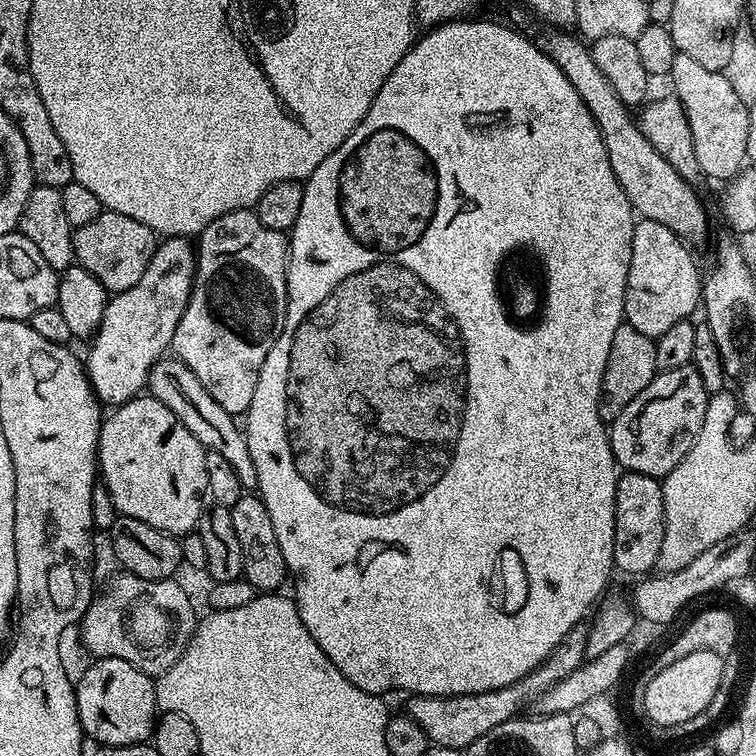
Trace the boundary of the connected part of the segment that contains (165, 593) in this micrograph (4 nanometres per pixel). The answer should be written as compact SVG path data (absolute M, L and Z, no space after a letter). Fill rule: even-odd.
M119 574L104 588L104 593L97 595L86 610L83 620L78 625L80 640L84 648L96 658L113 656L122 658L122 662L130 662L138 670L150 677L159 678L186 650L192 633L196 631L198 615L192 609L192 600L182 585L171 580L147 580L137 576Z

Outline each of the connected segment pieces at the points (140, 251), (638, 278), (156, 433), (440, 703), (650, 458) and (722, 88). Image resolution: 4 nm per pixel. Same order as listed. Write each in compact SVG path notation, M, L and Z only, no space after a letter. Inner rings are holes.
M101 211L94 222L86 222L86 226L75 229L72 233L72 255L79 267L85 268L109 293L130 290L146 274L146 266L150 266L150 258L156 252L158 237L150 230L150 226L142 226L142 222L134 222L134 218L126 218L126 214Z
M643 218L637 219L632 249L630 250L630 274L626 282L624 295L624 318L634 330L642 330L642 334L658 338L670 330L678 322L689 319L692 311L702 304L702 268L696 265L691 256L689 245L670 230L670 226L662 226L662 222L654 222Z
M150 394L135 396L109 412L112 413L103 417L100 426L98 472L117 513L138 518L138 522L146 522L146 526L154 526L163 532L183 534L193 531L200 523L200 514L206 504L206 449L171 410Z
M577 626L566 634L566 638L558 645L549 656L545 658L537 668L528 676L523 676L518 682L510 686L502 686L493 692L482 694L470 694L469 696L413 696L409 695L406 715L422 730L426 730L429 741L435 746L446 746L447 748L466 749L482 734L494 730L494 726L502 726L502 722L519 717L524 704L531 705L543 692L550 690L562 678L566 678L581 664L585 663L587 627Z
M692 364L678 366L678 370L657 371L650 386L611 421L608 441L612 443L617 465L626 472L657 478L668 476L686 458L690 446L694 446L706 418L708 397L702 378Z
M681 52L676 53L674 66L670 73L671 90L685 108L686 119L693 135L694 155L698 158L709 181L727 182L739 175L745 167L746 130L748 129L748 105L734 94L734 86L725 78L723 72L706 70L695 58Z

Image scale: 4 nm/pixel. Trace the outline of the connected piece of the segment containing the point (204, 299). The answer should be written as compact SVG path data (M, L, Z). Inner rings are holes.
M243 208L242 210L234 210L230 214L222 214L222 218L214 218L214 222L210 222L210 226L206 226L200 231L198 243L195 245L196 278L192 286L192 297L188 300L186 310L174 330L174 338L170 348L175 359L181 360L194 374L194 378L198 378L198 382L202 382L202 386L206 386L210 398L214 398L214 402L218 402L218 406L222 406L222 410L226 410L234 418L243 417L247 413L250 402L254 402L254 386L258 386L258 374L262 370L262 362L266 362L266 354L270 354L270 346L274 346L278 334L284 329L284 319L288 309L289 243L289 237L285 233L262 226L255 211Z

